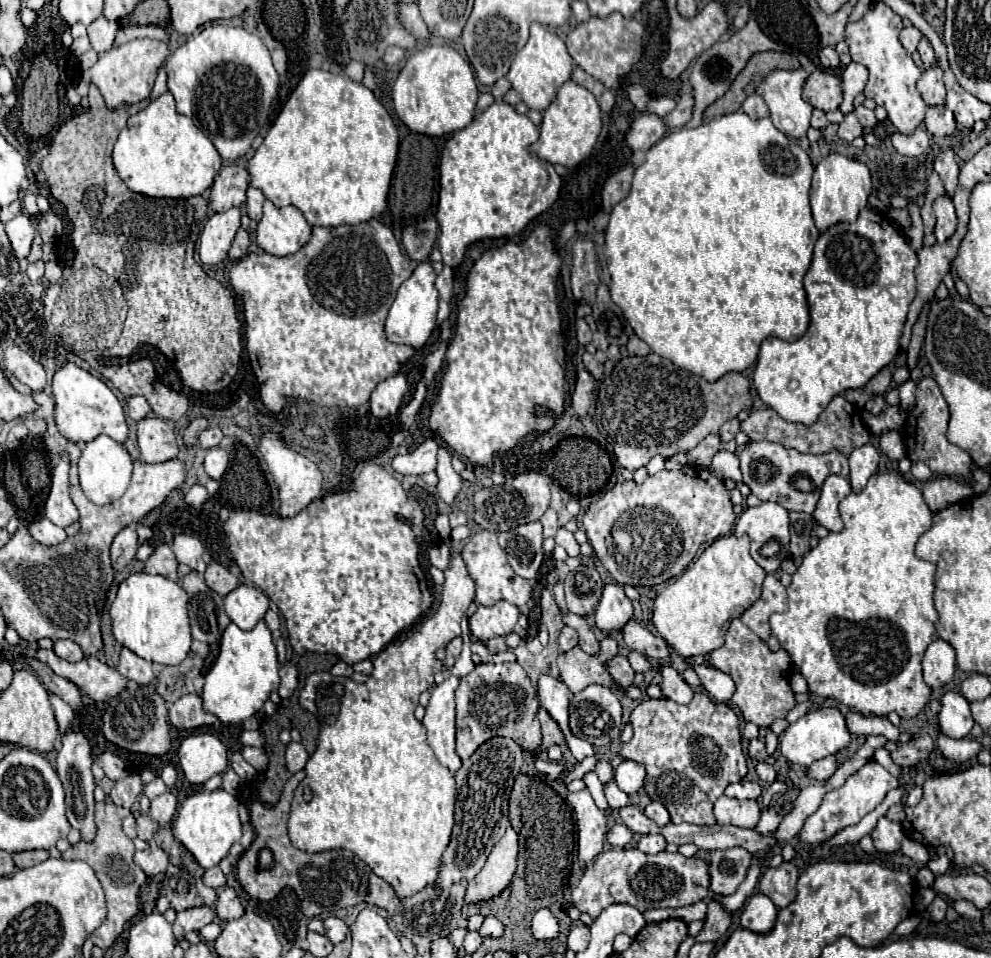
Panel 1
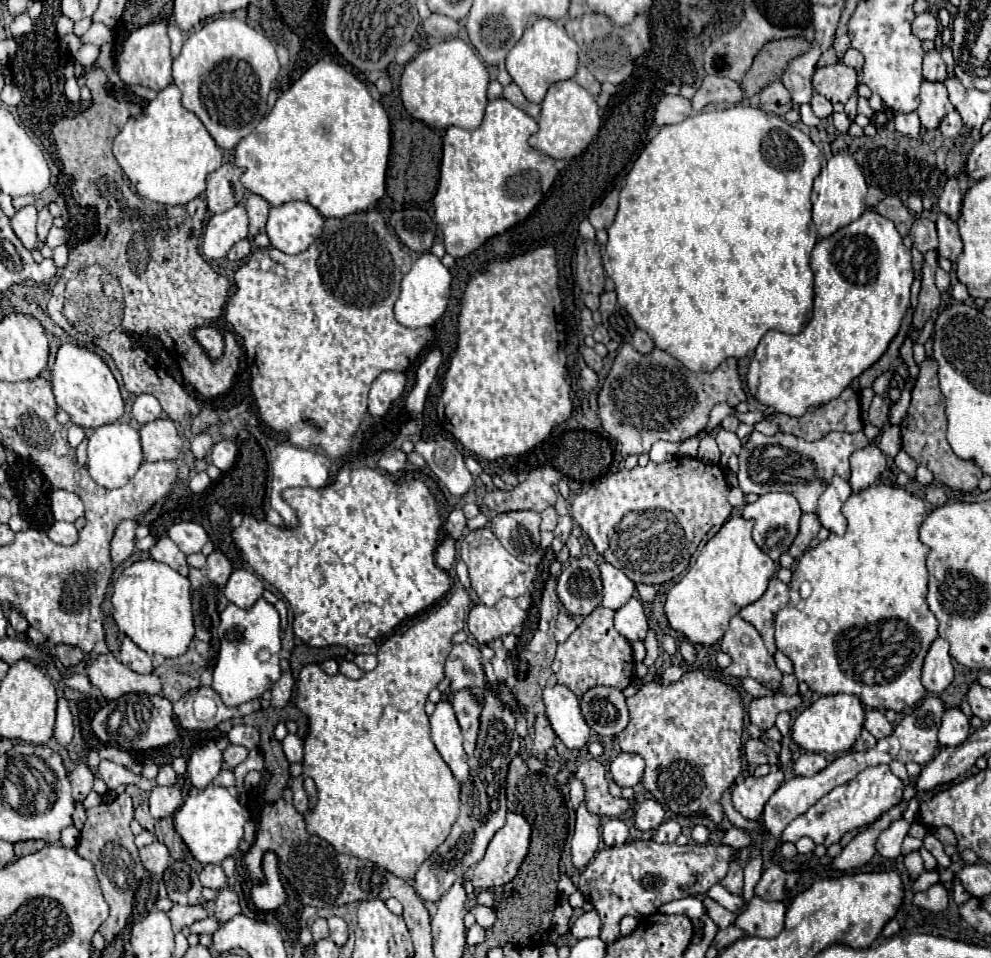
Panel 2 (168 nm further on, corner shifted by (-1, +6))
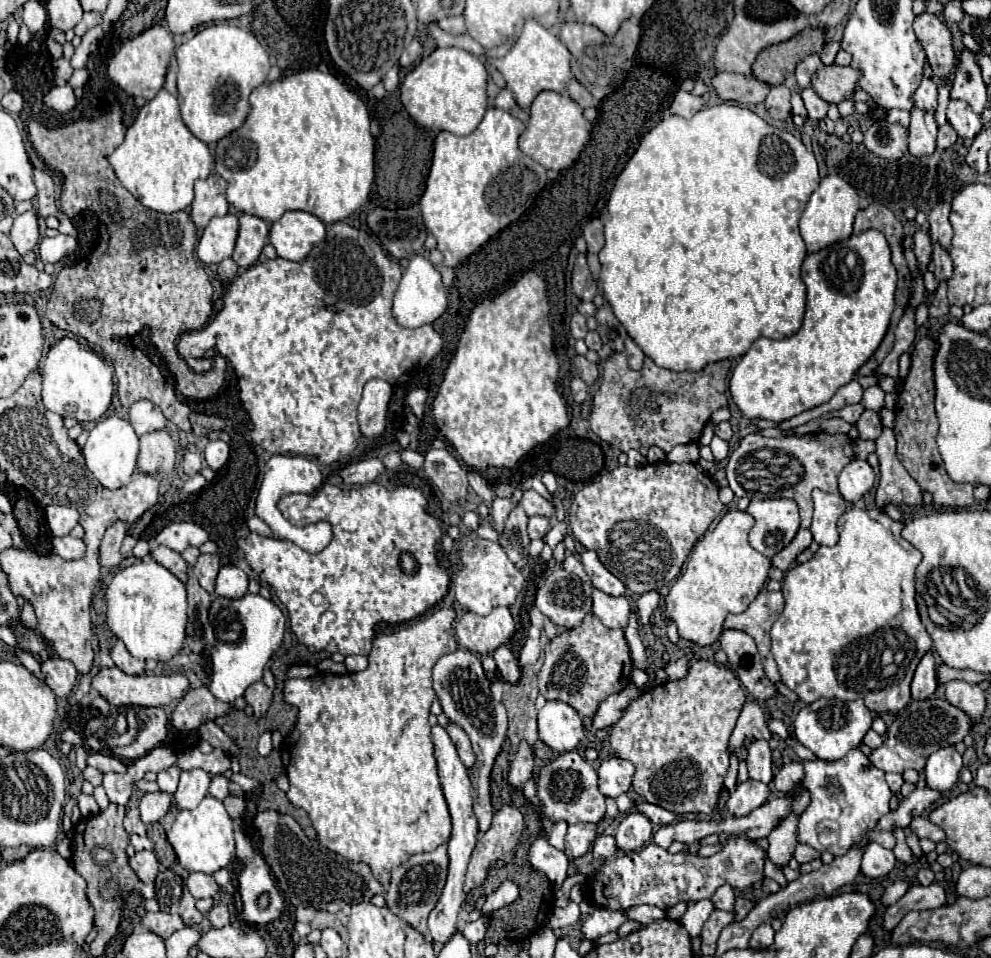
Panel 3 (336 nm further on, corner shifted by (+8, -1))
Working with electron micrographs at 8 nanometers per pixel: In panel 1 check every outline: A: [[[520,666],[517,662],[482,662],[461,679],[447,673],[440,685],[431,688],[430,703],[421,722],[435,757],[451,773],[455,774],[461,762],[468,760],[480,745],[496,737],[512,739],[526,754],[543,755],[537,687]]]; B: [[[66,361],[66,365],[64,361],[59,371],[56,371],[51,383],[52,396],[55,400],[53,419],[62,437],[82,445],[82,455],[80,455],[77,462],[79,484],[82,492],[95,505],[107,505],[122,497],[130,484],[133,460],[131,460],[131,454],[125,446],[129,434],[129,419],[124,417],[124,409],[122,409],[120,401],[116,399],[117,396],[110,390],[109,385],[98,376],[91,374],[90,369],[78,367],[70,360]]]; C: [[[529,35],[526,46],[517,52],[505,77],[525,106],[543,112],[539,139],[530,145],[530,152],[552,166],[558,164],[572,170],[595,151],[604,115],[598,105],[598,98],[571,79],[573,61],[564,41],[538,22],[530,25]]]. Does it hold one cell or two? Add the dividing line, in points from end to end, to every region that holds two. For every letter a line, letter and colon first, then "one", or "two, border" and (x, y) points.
A: two, border (459, 679), (454, 691), (454, 749), (461, 761)
B: two, border (125, 444), (118, 442), (107, 434), (99, 434), (82, 445)
C: two, border (570, 79), (557, 91), (553, 99), (542, 111)

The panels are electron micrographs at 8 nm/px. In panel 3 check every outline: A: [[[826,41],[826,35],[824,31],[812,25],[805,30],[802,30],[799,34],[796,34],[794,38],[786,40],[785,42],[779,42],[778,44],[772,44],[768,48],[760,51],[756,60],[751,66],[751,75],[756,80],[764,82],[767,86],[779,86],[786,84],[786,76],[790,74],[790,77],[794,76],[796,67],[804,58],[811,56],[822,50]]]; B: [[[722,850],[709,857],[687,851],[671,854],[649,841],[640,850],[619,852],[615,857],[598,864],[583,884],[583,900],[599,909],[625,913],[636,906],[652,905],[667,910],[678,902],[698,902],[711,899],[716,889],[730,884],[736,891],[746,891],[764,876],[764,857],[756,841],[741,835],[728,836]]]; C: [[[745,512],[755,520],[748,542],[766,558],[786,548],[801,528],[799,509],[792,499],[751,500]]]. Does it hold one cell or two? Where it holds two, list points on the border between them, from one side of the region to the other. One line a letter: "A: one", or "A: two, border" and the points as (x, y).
A: one
B: one
C: one

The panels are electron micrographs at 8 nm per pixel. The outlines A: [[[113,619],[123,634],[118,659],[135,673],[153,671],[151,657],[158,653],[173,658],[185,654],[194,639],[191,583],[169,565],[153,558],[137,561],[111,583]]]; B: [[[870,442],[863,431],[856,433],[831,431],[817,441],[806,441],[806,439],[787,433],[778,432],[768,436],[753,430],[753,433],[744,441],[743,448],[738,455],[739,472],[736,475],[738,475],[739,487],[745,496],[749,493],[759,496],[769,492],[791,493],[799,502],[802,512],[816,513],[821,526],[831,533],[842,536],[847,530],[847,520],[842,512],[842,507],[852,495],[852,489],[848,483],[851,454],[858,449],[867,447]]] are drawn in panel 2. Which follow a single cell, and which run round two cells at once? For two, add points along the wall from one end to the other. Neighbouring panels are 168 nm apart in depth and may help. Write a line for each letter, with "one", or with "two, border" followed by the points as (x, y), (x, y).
A: two, border (123, 636), (128, 636), (148, 655)
B: two, border (847, 481), (836, 475), (818, 497), (816, 512)

